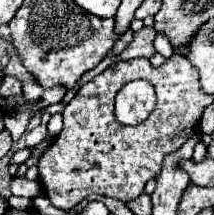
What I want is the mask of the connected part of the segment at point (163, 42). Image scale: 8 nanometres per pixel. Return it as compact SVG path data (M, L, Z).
M157 33L154 40L154 46L158 53L160 53L165 59L169 59L173 54L173 48L164 34Z

